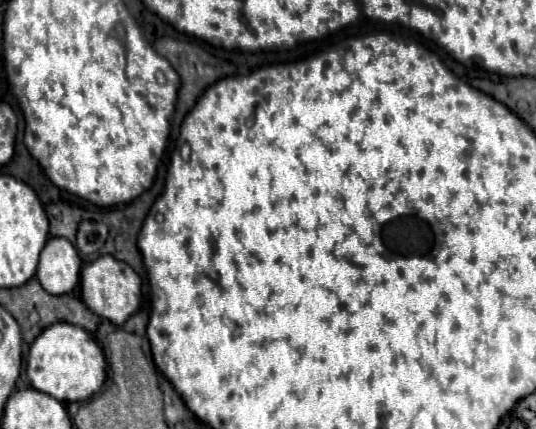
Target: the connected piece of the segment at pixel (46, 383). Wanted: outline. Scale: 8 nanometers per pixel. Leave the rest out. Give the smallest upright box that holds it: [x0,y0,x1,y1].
[27,322,105,402]

